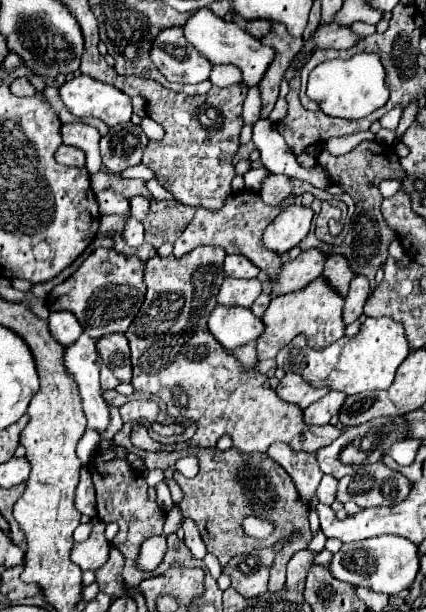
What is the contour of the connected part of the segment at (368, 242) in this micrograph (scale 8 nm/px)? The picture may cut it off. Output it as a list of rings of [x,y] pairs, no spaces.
[[[374,140],[374,142],[360,142],[352,152],[344,156],[332,156],[328,150],[322,150],[316,160],[318,160],[318,166],[322,166],[328,172],[330,180],[334,180],[336,186],[340,186],[356,200],[356,212],[348,234],[340,240],[340,244],[324,244],[322,248],[326,248],[324,250],[326,254],[334,254],[334,252],[344,254],[350,262],[352,272],[366,276],[374,284],[374,274],[386,262],[388,246],[396,238],[396,234],[388,228],[386,220],[382,218],[382,212],[380,212],[382,194],[378,192],[378,184],[386,178],[388,180],[406,178],[406,172],[400,166],[400,158],[396,156],[392,146],[386,146]]]

